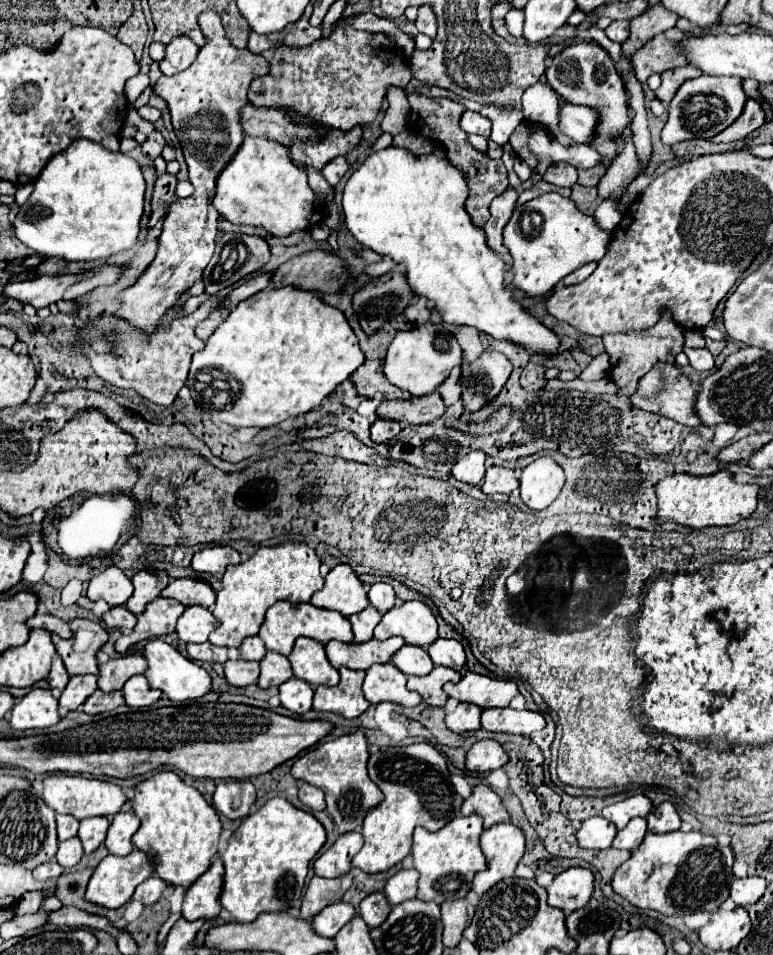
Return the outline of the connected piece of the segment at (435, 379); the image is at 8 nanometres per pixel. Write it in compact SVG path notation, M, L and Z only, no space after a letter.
M425 322L411 330L397 332L387 350L383 372L389 378L389 382L397 388L409 390L413 396L423 396L431 394L451 374L451 370L461 364L461 358L463 350L453 332L449 332L445 324Z

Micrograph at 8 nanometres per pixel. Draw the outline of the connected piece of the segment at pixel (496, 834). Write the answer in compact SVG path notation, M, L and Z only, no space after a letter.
M511 822L493 824L481 834L481 848L487 856L487 868L477 872L473 880L473 892L485 894L493 884L513 876L517 862L525 852L525 834Z

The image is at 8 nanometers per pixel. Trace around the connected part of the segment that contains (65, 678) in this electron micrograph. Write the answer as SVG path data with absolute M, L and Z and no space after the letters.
M57 654L53 658L53 664L51 664L51 672L47 676L47 682L49 682L51 688L59 688L59 690L63 690L67 686L67 682L69 682L69 674L67 674L67 670L63 666L63 660Z

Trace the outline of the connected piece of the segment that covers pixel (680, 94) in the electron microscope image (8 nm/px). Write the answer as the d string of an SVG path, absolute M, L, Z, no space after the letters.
M699 76L693 80L685 80L681 88L677 90L675 98L669 106L669 120L661 132L661 140L665 144L677 144L691 138L713 138L727 126L731 126L739 114L743 112L743 106L747 102L747 96L741 88L741 80L733 76Z

